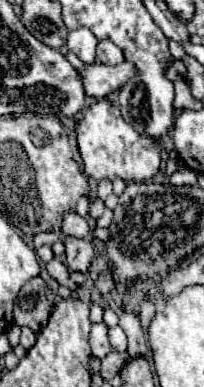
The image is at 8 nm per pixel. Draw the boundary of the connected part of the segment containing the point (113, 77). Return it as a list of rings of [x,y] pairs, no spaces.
[[[123,62],[119,66],[93,64],[93,66],[83,66],[79,72],[83,76],[83,86],[87,96],[101,100],[121,90],[137,74],[137,68],[135,64],[129,62]]]

